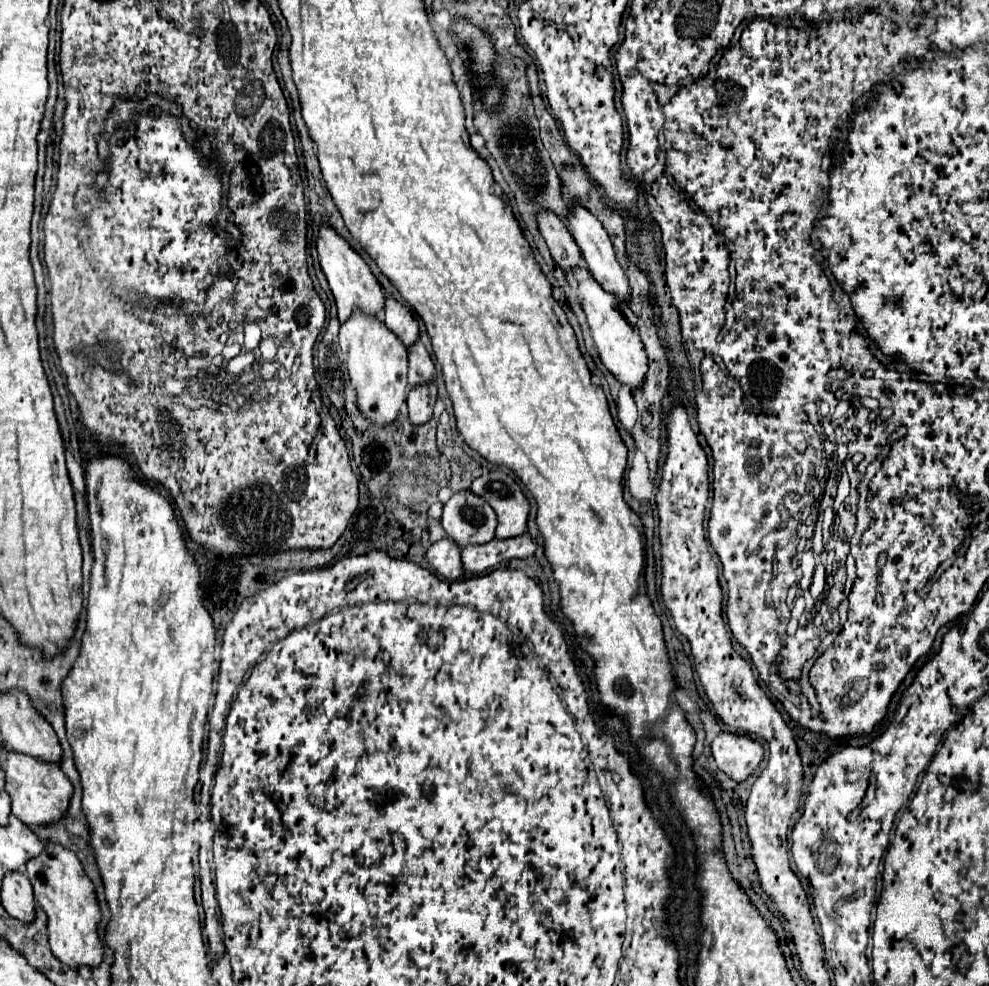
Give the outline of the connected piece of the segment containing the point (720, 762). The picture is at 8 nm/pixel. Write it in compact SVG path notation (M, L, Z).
M721 732L711 742L711 756L717 762L717 768L735 782L747 780L763 762L763 754L761 742L745 734Z

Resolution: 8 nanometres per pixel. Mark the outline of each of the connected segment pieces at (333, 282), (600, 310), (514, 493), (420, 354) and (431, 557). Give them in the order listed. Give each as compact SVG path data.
M323 222L319 226L319 236L317 236L317 252L319 252L319 264L321 264L321 270L327 278L327 284L335 296L335 304L337 304L337 312L339 312L339 322L343 324L351 310L353 308L361 308L363 312L367 314L381 314L383 312L383 300L385 300L385 294L383 294L383 288L381 284L377 282L377 278L373 276L371 268L367 266L367 262L351 248L351 244L341 236L337 234L337 230Z
M577 268L573 270L573 278L579 284L579 292L583 296L583 312L587 316L587 322L591 326L591 336L597 344L599 350L599 358L603 362L603 366L627 388L631 388L633 392L639 390L643 386L645 380L645 372L647 372L647 352L643 348L643 342L639 338L639 332L625 320L625 316L619 310L619 304L615 300L613 294L605 292L595 280L593 276L589 276L589 270L585 268Z
M503 470L487 472L471 484L471 490L483 496L495 510L499 518L497 538L515 538L527 532L527 516L531 506L513 476Z
M417 340L415 344L411 344L407 348L407 352L409 352L409 376L407 376L409 384L417 386L417 384L429 382L433 378L435 366L433 366L433 360L431 360L429 352L425 350L423 342Z
M443 538L429 546L427 562L435 570L435 574L447 580L457 580L465 572L461 568L461 546L457 546L449 538Z

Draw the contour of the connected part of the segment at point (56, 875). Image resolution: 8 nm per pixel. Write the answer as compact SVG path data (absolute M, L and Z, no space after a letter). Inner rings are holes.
M45 844L45 850L27 862L27 876L35 890L35 900L49 916L49 946L55 958L73 970L87 966L95 970L103 962L103 944L99 940L97 926L101 922L101 910L93 882L87 878L79 858L59 844Z

